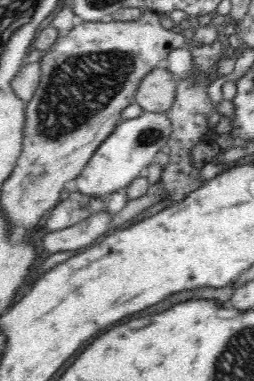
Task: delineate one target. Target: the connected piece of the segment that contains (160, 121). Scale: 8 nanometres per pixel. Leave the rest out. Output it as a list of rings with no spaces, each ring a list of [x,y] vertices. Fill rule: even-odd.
[[[143,111],[139,117],[121,119],[109,137],[97,147],[85,164],[85,168],[75,179],[77,188],[90,196],[107,196],[119,190],[123,191],[135,178],[141,177],[146,168],[154,162],[155,154],[166,146],[172,135],[172,121],[165,113]]]

